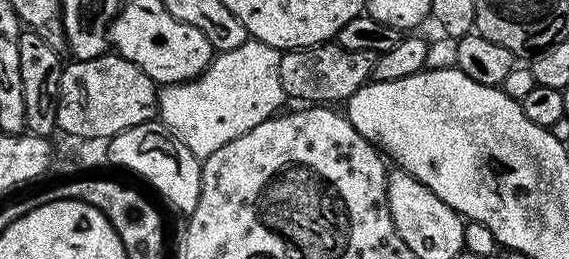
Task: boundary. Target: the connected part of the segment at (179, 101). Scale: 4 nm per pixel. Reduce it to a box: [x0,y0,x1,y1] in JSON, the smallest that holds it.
[159,40,287,160]

